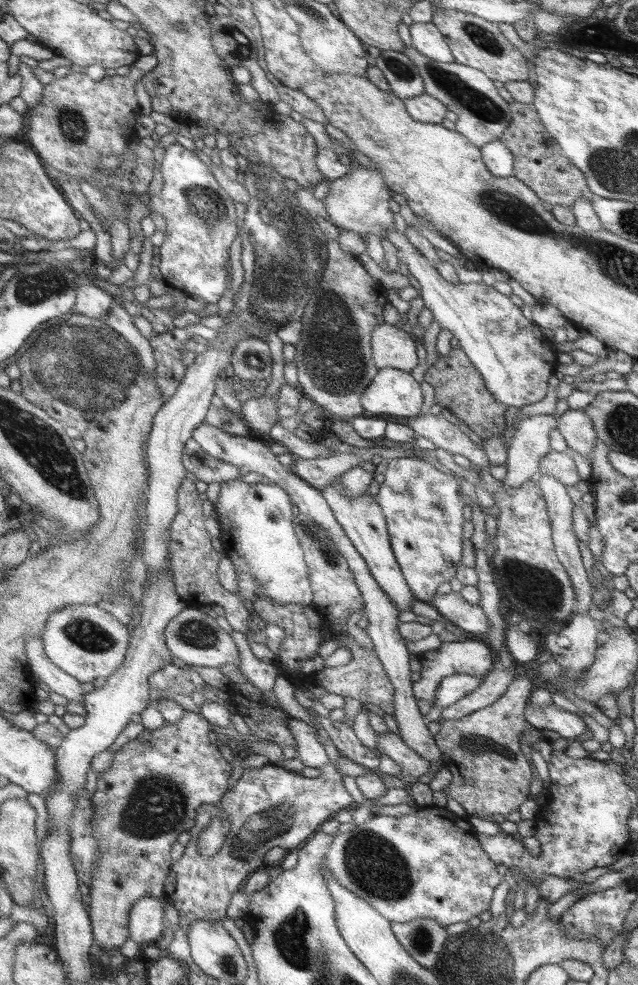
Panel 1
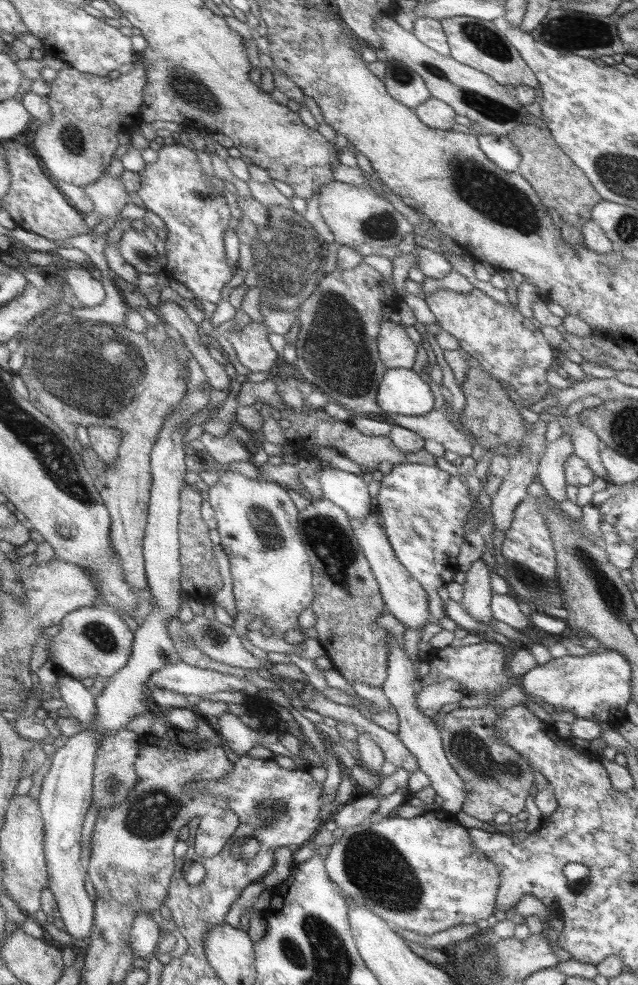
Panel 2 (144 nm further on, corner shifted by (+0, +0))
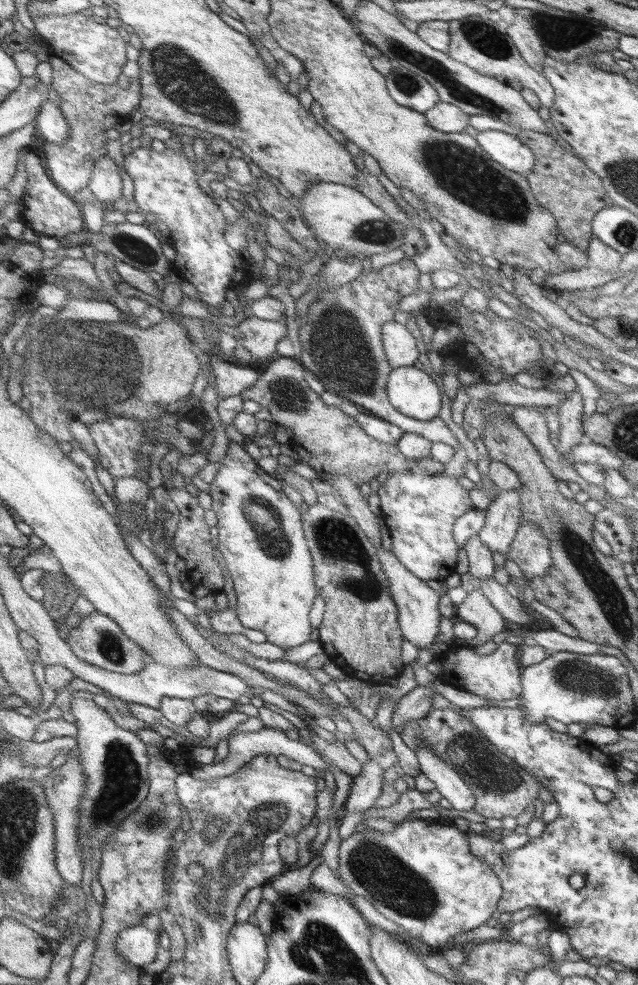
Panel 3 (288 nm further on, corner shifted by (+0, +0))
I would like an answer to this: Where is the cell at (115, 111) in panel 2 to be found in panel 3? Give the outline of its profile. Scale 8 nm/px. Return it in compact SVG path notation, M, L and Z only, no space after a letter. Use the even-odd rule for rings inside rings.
M49 56L49 64L53 68L51 90L59 100L57 108L61 112L61 118L65 120L67 136L61 144L43 142L45 170L49 178L55 182L55 186L61 188L69 198L73 198L77 190L87 186L93 174L93 164L99 158L107 158L109 128L115 128L119 122L125 122L125 124L131 122L131 112L139 108L139 102L141 102L141 84L139 84L139 78L131 78L127 88L119 88L117 84L111 84L111 86L95 84L85 80L81 74L73 72L65 64L65 60L57 56Z

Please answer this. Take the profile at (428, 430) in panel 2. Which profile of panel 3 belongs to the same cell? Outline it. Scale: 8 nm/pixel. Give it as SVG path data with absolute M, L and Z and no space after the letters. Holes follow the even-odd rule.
M403 258L401 262L387 264L381 270L371 270L367 274L361 272L349 284L319 292L299 324L299 348L295 362L307 368L327 392L337 394L345 402L353 402L363 414L381 418L393 426L399 426L403 432L423 436L429 442L441 442L457 450L459 442L439 418L419 422L399 414L389 404L385 394L387 378L393 368L385 360L381 348L381 326L385 322L393 322L399 300L419 288L417 276L419 270L413 266L413 262Z

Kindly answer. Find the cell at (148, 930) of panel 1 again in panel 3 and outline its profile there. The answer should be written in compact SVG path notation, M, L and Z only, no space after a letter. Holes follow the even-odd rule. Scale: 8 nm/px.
M143 924L131 926L117 934L115 948L125 962L141 968L143 964L153 962L157 948L159 948L159 938L157 938L157 934L147 930Z

